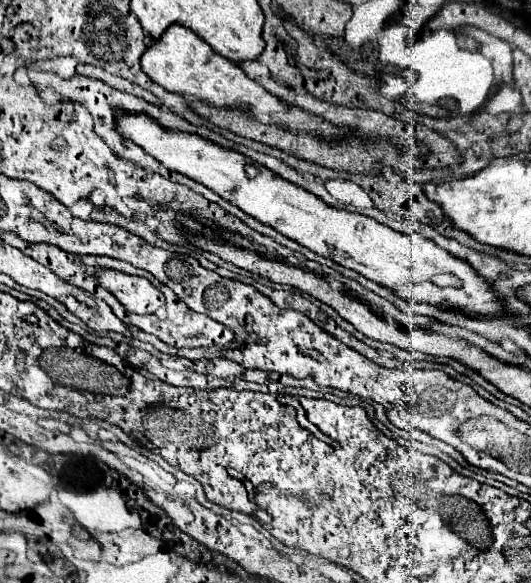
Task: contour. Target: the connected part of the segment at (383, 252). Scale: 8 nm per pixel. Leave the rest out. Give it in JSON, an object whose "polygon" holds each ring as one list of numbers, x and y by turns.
{"polygon":[[113,109,113,115,117,133,139,145,145,153,155,157,167,169,179,171,203,183,223,199,259,219,261,223,275,227,279,233,295,239,297,243,309,247,323,257,341,263,343,267,365,275,367,279,391,287,403,299,411,303,439,303,475,315,501,313,503,301,497,299,497,295,491,291,491,285,483,277,479,277,467,261,453,257,431,239,425,239,421,235,397,233,365,215,329,207,313,193,307,193,303,187,285,181,267,167,259,167,259,175,251,177,245,165,253,165,253,161,239,151,221,147,195,133,161,127,153,117,145,113]]}

